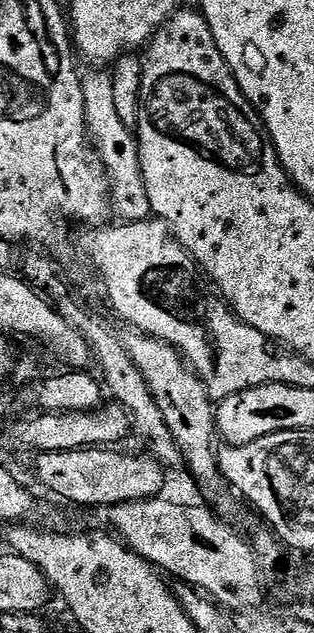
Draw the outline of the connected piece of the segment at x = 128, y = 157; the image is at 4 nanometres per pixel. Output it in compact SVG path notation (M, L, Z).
M85 67L79 69L81 91L85 99L85 119L89 140L103 166L107 169L107 179L111 182L111 197L114 212L120 213L124 222L152 220L151 200L142 171L139 142L136 134L117 115L113 100L113 79L111 73L103 67Z

